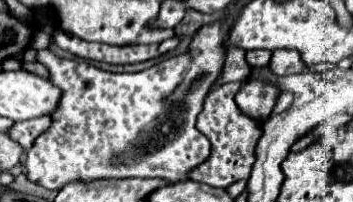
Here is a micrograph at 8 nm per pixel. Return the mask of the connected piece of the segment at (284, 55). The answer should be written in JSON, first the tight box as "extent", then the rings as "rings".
{"extent":[269,48,303,76],"rings":[[[279,48],[273,52],[271,56],[271,62],[269,62],[269,68],[277,74],[277,76],[287,76],[287,74],[299,74],[303,72],[303,62],[301,62],[301,56],[297,50],[285,50],[285,48]]]}

